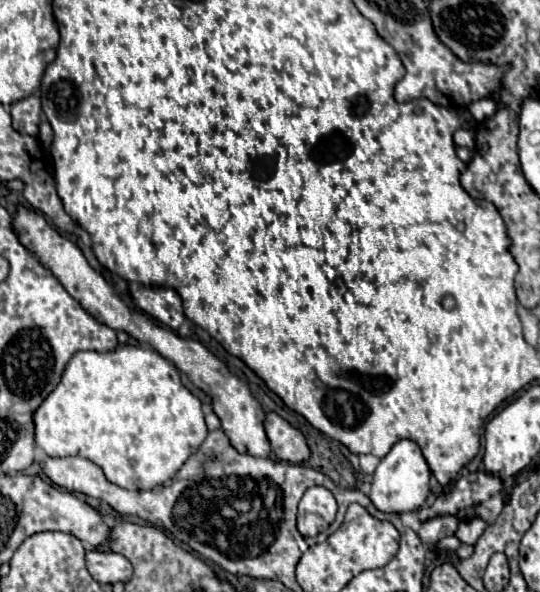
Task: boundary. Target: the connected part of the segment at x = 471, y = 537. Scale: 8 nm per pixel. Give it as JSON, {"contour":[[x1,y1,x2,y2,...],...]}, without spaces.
{"contour":[[469,519,469,521,461,521,459,523,459,529,455,533,455,537,461,541,461,543,467,543,467,545,475,545,479,535,485,531,485,521,481,519]]}

